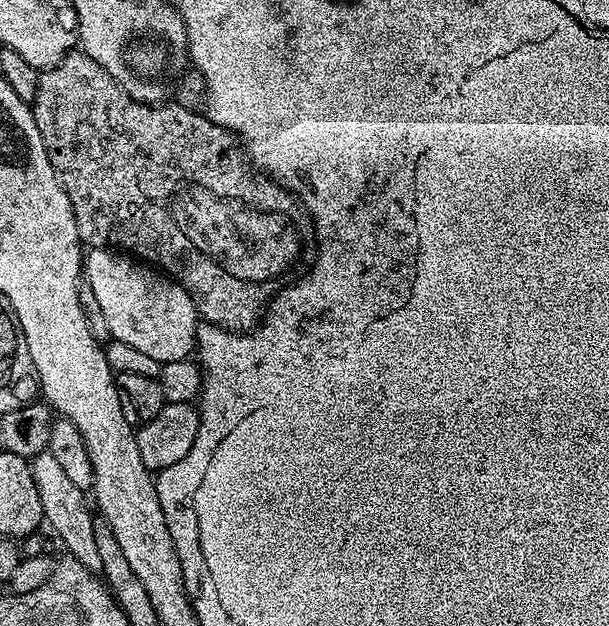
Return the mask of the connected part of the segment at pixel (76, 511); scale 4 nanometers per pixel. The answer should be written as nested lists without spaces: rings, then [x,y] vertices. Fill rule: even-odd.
[[[47,450],[31,457],[30,463],[34,484],[38,486],[38,498],[42,501],[44,524],[56,531],[57,538],[68,547],[67,553],[73,559],[82,562],[91,572],[99,573],[102,561],[98,558],[98,546],[94,542],[94,508],[85,489],[74,486],[73,480],[63,472],[62,465],[55,460],[54,454]]]

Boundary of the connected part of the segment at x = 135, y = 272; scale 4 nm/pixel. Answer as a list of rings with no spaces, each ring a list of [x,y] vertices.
[[[93,248],[83,257],[82,272],[98,298],[112,339],[134,346],[160,365],[187,360],[196,346],[199,313],[190,294],[171,276],[116,250]]]

